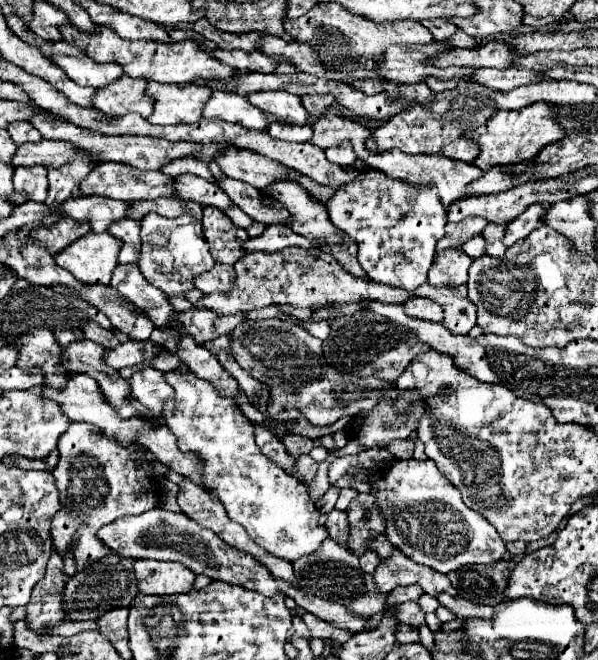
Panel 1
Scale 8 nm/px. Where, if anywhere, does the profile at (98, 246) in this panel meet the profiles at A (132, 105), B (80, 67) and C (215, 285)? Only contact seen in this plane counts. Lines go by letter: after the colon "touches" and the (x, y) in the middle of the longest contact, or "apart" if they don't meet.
A: apart
B: apart
C: apart

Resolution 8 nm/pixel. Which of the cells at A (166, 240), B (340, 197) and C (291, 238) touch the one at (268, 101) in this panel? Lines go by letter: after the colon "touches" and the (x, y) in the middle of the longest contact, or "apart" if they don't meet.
A: apart
B: apart
C: apart

